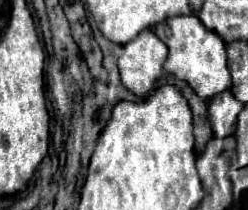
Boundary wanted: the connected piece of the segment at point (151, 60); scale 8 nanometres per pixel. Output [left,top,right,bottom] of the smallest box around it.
[118,29,168,97]

